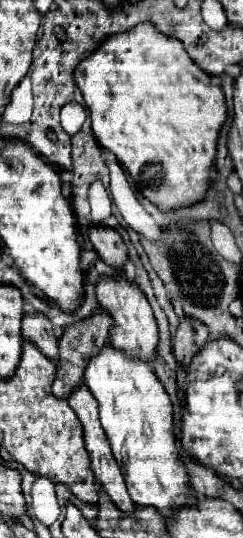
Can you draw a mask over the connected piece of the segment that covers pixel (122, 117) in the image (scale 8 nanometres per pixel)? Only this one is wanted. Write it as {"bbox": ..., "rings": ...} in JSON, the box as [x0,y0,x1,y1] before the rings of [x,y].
{"bbox":[74,23,226,211],"rings":[[[152,23],[110,35],[80,59],[74,81],[84,95],[98,143],[116,155],[118,163],[132,175],[136,189],[148,201],[166,211],[192,205],[204,197],[210,185],[218,131],[226,121],[226,103],[222,89],[212,85],[210,75],[190,61],[184,45],[176,37],[164,37]]]}

